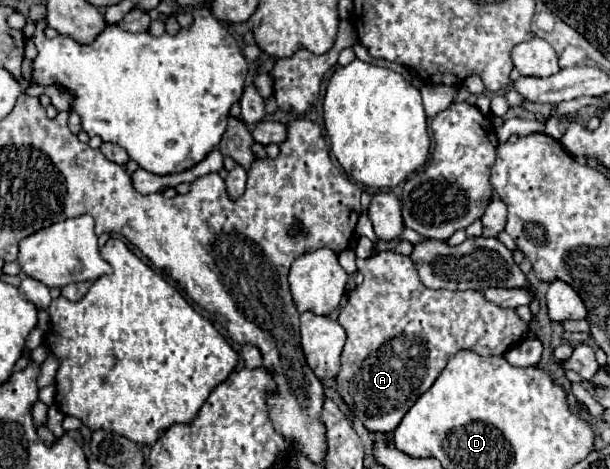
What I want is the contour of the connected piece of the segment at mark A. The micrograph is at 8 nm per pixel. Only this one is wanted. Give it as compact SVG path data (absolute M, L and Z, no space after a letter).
M379 251L365 261L357 259L357 269L365 279L351 291L349 301L337 319L347 333L347 343L341 353L337 393L371 433L391 433L419 395L435 383L457 351L471 349L479 355L503 355L513 343L535 335L513 309L503 309L485 301L481 291L433 291L425 287L413 261L395 251Z

